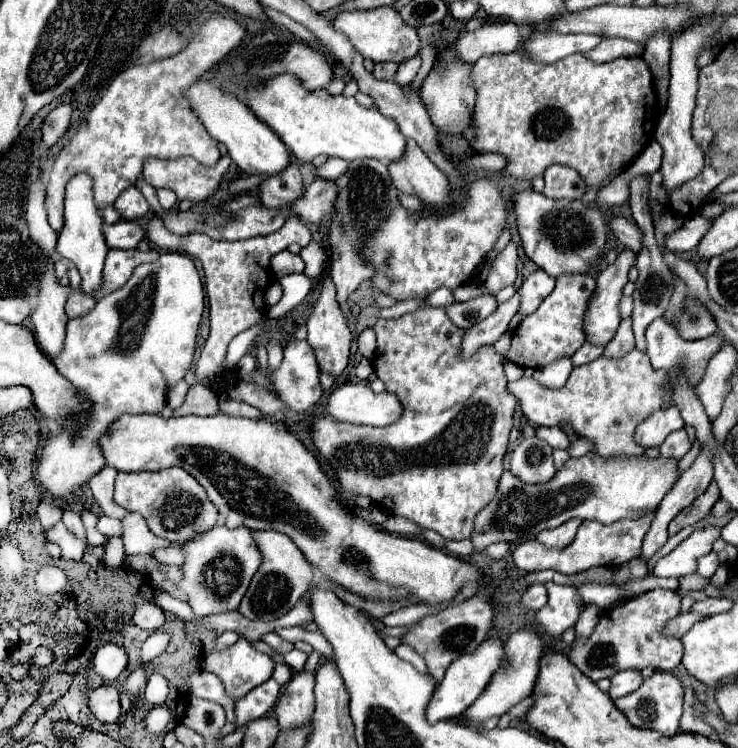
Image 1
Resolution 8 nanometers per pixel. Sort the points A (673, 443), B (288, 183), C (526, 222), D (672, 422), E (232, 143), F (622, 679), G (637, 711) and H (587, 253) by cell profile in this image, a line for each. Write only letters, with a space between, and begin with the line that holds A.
A
B
C H
D
E
F
G

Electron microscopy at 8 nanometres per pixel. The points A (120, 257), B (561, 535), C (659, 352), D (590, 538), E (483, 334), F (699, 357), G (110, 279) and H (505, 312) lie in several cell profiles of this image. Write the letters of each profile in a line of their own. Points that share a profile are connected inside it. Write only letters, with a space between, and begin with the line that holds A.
A G
B
C F
D
E H

